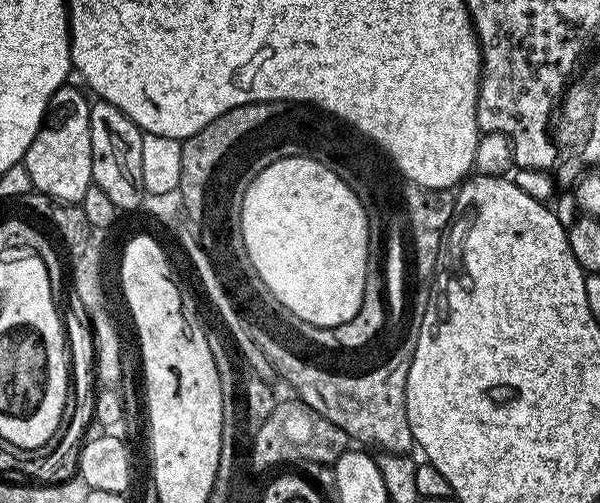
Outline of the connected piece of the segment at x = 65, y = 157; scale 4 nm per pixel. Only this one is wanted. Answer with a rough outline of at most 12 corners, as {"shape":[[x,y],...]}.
{"shape":[[70,83],[24,158],[43,198],[92,184],[91,102]]}

